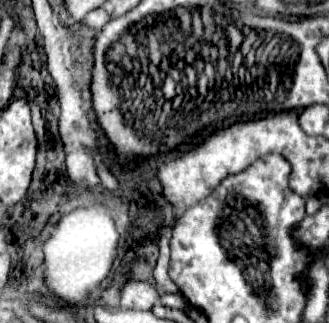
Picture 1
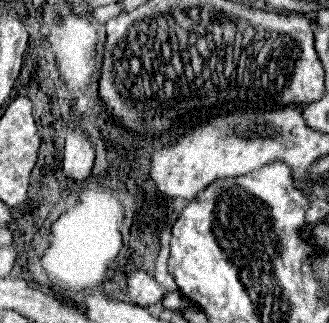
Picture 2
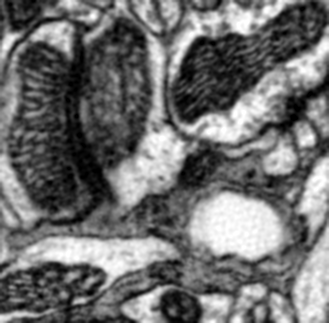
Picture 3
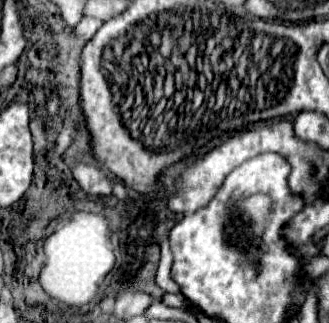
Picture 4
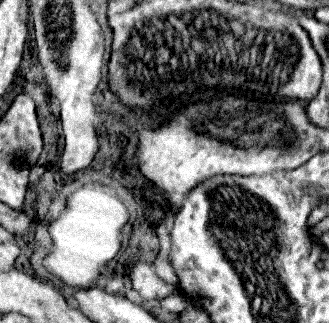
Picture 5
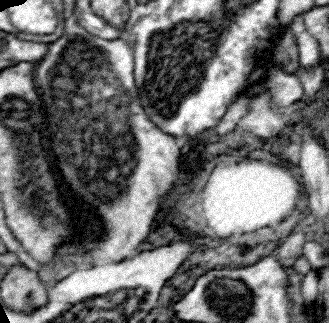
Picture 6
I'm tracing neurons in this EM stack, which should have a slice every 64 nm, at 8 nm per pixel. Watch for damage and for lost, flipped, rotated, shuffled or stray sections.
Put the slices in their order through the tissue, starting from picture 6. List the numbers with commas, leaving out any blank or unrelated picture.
6, 3, 5, 2, 1, 4

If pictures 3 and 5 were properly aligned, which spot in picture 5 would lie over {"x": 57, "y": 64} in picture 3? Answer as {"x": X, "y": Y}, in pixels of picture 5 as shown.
{"x": 277, "y": 70}

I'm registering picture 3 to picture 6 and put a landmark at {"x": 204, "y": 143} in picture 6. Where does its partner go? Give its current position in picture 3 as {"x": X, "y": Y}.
{"x": 208, "y": 158}

